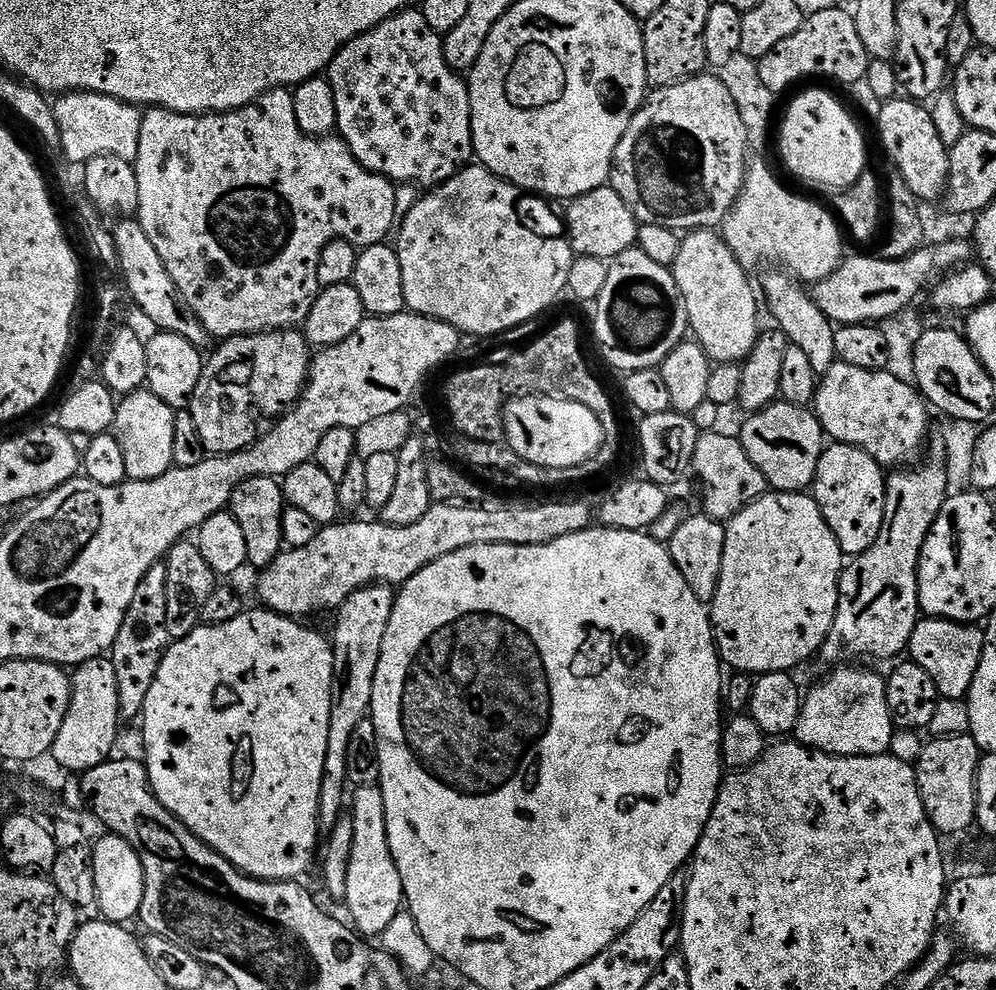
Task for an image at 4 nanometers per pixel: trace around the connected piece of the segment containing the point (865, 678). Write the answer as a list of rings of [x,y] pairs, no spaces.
[[[840,666],[817,688],[807,689],[800,706],[795,739],[831,756],[882,756],[892,744],[894,725],[886,706],[886,680],[868,666]]]

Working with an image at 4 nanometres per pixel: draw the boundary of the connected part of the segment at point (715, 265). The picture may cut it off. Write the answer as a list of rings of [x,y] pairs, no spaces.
[[[697,230],[695,232],[687,233],[680,241],[680,249],[678,250],[678,258],[671,266],[672,277],[678,286],[678,290],[682,294],[682,302],[686,306],[686,314],[688,315],[688,326],[691,335],[694,337],[697,344],[702,346],[702,350],[708,355],[709,360],[716,364],[740,364],[748,359],[749,354],[754,350],[756,340],[762,334],[762,327],[760,328],[760,312],[756,309],[756,296],[758,300],[758,292],[752,289],[752,284],[748,281],[749,273],[740,265],[738,258],[734,258],[734,254],[730,250],[730,246],[725,242],[723,235],[716,230]]]

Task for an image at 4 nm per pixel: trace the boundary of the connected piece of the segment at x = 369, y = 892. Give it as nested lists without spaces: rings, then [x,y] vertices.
[[[379,786],[357,787],[350,796],[350,812],[351,808],[354,850],[350,850],[350,871],[346,874],[347,894],[344,900],[352,915],[355,931],[365,938],[380,938],[406,904],[402,874],[398,874],[394,854],[390,854],[382,790]]]

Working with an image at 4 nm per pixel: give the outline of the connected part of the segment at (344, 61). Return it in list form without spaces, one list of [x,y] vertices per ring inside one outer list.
[[[405,10],[384,20],[378,26],[374,26],[369,32],[363,32],[358,38],[344,44],[338,50],[338,54],[328,63],[326,69],[328,85],[334,90],[334,102],[336,103],[336,126],[339,139],[345,140],[358,162],[366,170],[374,174],[384,176],[386,179],[403,184],[428,184],[424,186],[435,186],[444,184],[456,173],[467,168],[473,159],[472,151],[472,111],[470,110],[470,94],[468,93],[468,81],[461,73],[455,72],[449,65],[448,59],[444,57],[444,42],[442,36],[431,28],[426,22],[420,10]]]

